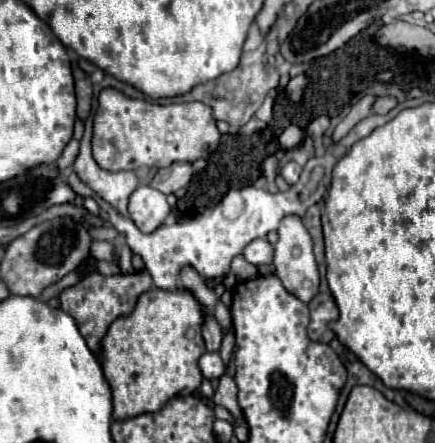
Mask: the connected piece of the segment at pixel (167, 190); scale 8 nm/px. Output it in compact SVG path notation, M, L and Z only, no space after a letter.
M176 162L168 168L160 168L156 172L154 180L150 182L150 186L154 186L156 190L160 190L164 194L172 194L190 182L192 172L194 172L194 168L190 162Z

